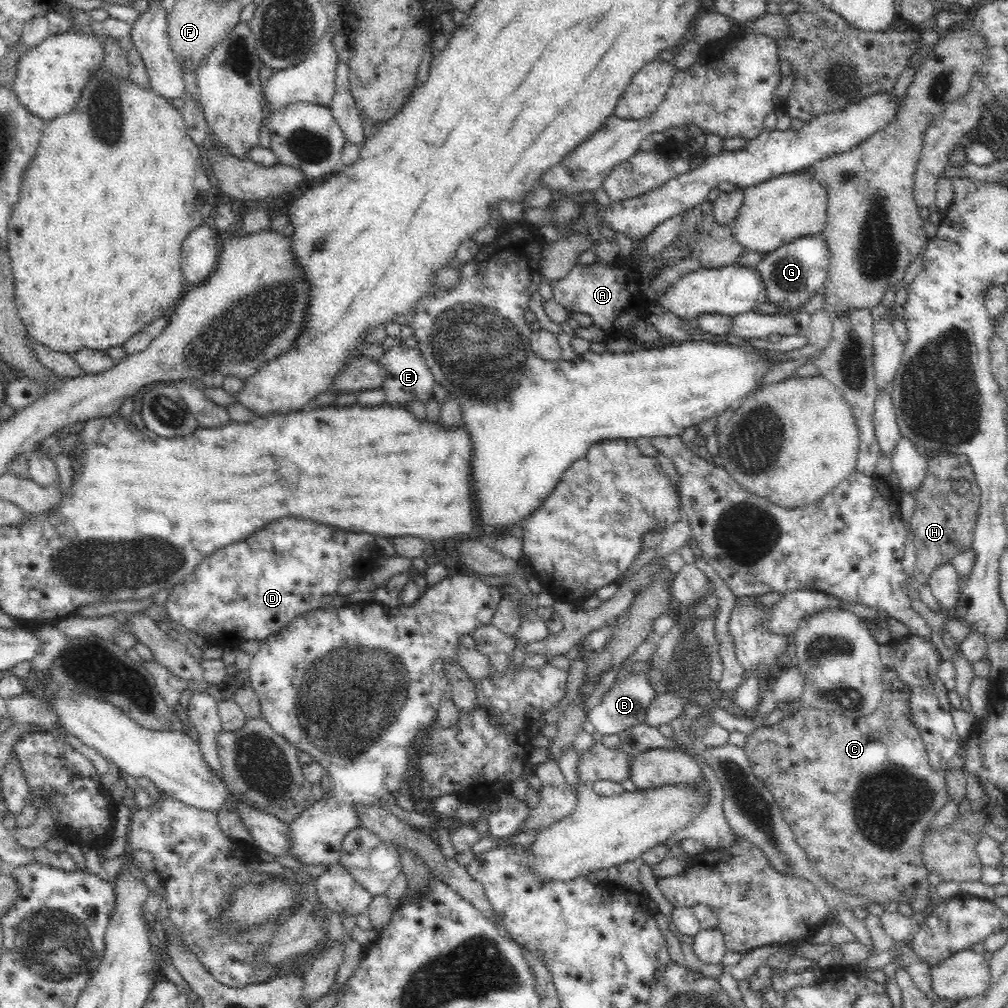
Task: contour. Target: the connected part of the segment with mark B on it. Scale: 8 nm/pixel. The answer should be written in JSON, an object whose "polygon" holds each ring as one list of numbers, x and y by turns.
{"polygon":[[629,667,619,675,614,684,603,694,596,708,588,715,588,725,591,730,596,730,602,736,613,735,628,730,636,724,645,723,648,705,657,694,648,683,646,674,628,671]]}

